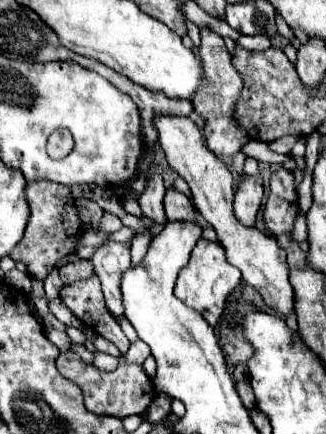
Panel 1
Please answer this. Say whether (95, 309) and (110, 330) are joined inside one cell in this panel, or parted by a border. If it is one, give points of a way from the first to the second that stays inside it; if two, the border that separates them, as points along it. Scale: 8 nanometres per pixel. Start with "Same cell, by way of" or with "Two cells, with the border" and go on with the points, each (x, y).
Same cell, by way of (101, 323)

